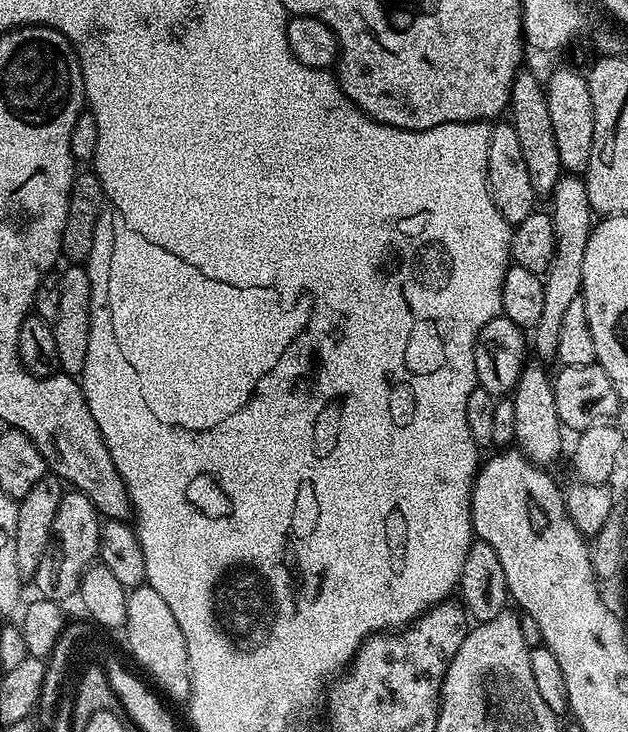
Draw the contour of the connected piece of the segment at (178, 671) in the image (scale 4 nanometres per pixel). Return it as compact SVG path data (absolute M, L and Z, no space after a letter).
M141 586L129 591L123 631L128 632L128 648L132 651L133 658L148 671L147 679L156 688L160 687L170 699L187 701L192 695L192 687L186 638L182 638L182 630L178 630L178 621L174 619L170 606L166 606L166 601L162 599L162 594L158 594L158 590Z

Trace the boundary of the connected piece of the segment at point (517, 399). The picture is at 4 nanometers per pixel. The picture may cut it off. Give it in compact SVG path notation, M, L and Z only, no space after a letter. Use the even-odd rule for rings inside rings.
M525 363L522 374L516 383L516 389L510 393L514 402L514 441L515 447L532 464L549 466L560 456L564 448L565 429L558 418L558 405L554 402L552 389L553 377L543 363ZM544 367L544 368L543 368Z

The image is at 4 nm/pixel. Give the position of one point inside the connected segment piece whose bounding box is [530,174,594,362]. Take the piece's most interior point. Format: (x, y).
(571, 213)

